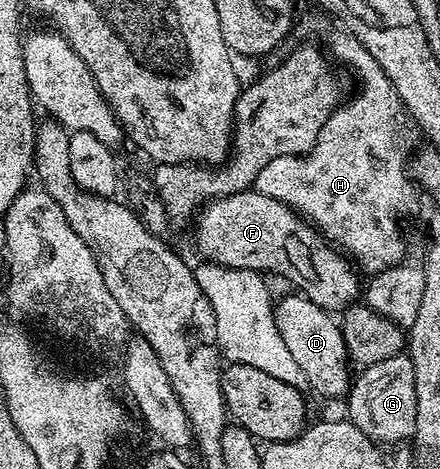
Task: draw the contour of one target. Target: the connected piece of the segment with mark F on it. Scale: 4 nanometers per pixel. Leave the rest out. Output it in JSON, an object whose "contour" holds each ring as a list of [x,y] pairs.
{"contour":[[[254,190],[222,196],[219,200],[204,204],[194,224],[195,244],[199,247],[204,261],[220,264],[226,268],[244,268],[260,274],[284,272],[299,287],[296,289],[302,295],[332,314],[342,313],[360,299],[360,273],[353,267],[352,261],[342,251],[332,247],[304,217],[282,204],[277,198],[271,198]]]}

